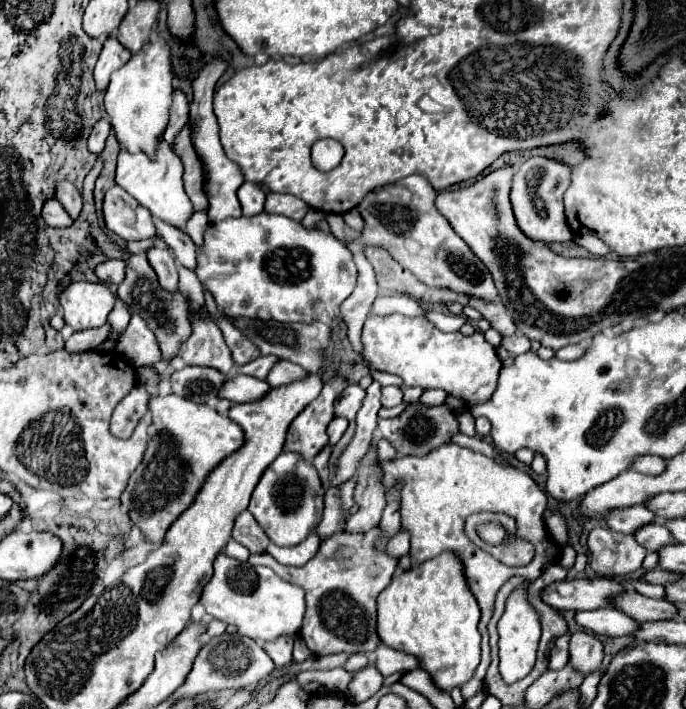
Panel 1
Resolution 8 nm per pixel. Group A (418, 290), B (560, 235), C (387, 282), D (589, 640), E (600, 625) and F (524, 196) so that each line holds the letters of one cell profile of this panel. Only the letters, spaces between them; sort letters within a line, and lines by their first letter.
A C
B F
D
E

